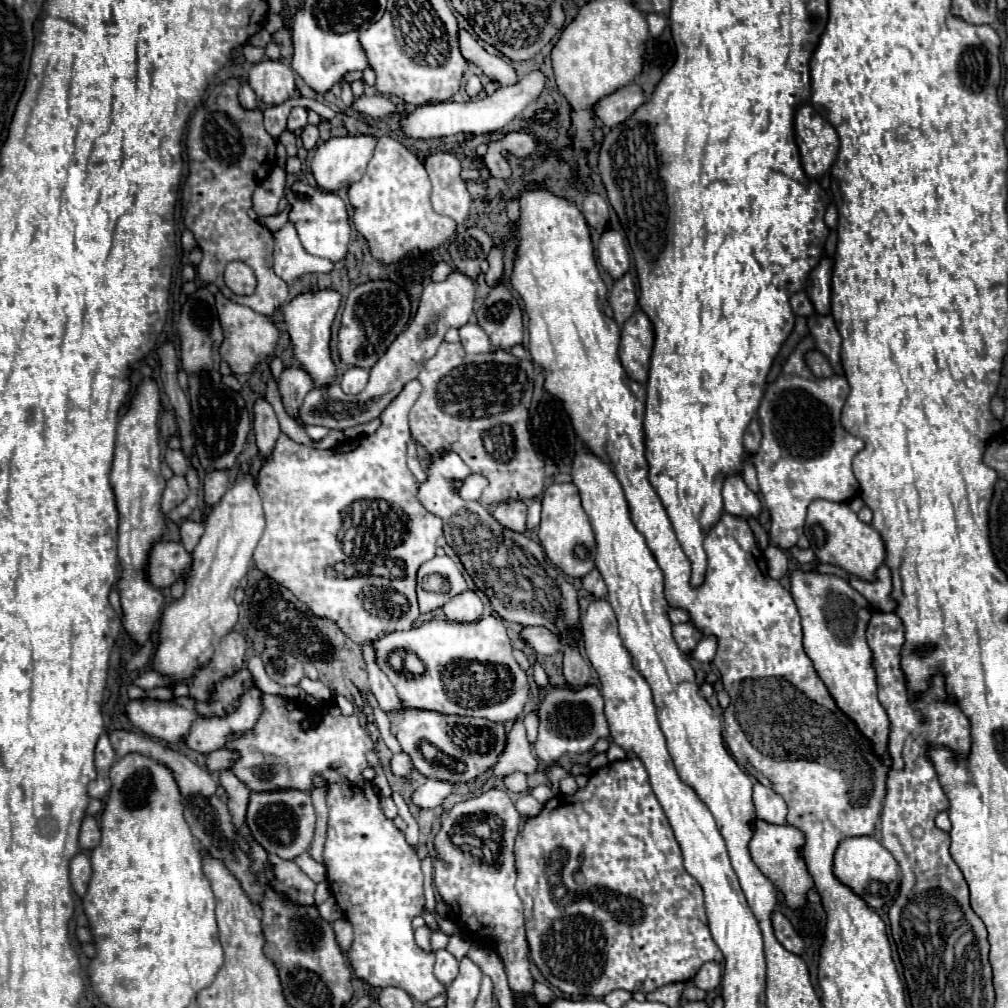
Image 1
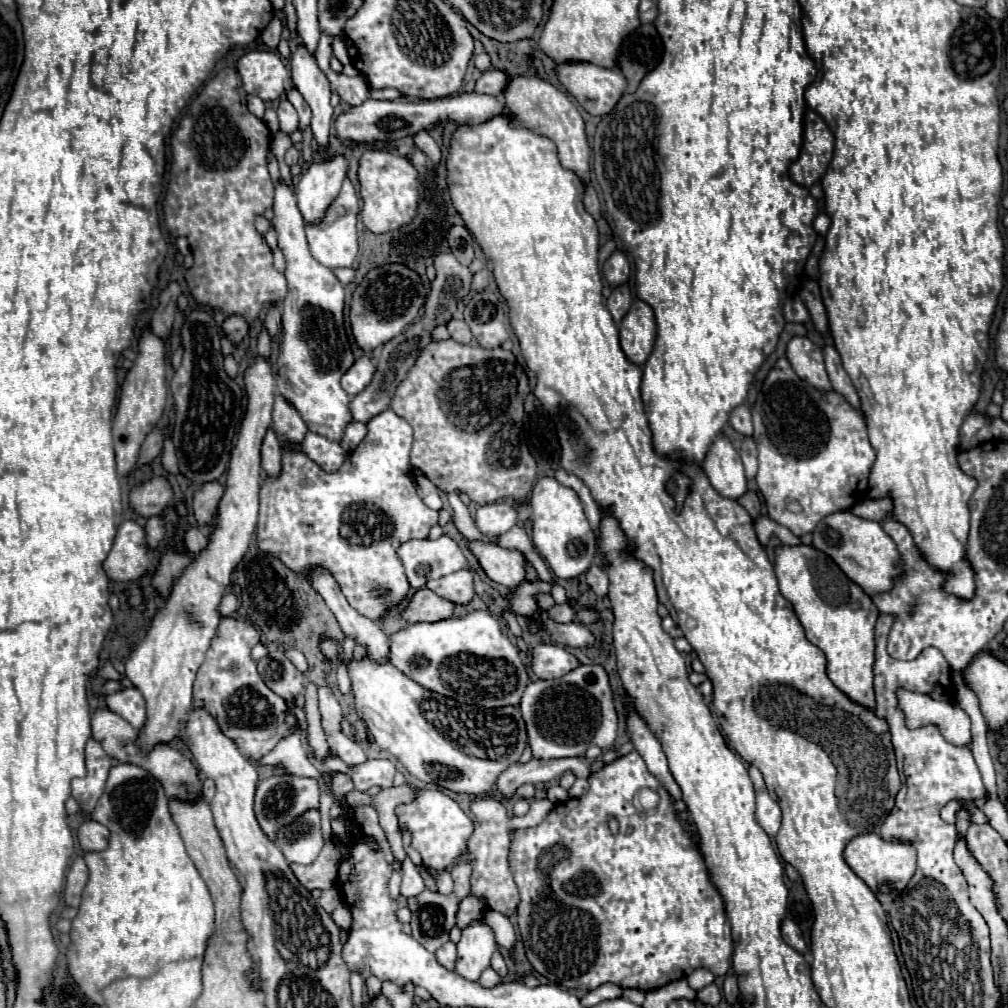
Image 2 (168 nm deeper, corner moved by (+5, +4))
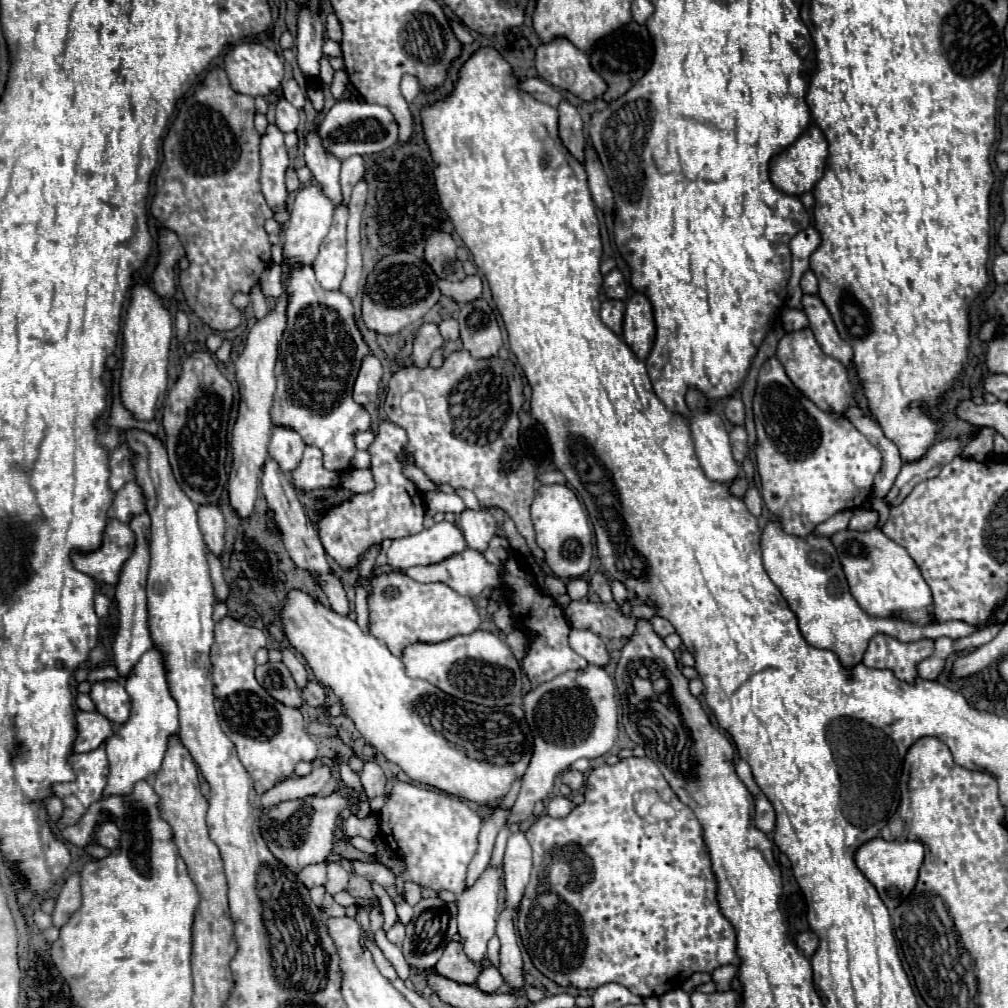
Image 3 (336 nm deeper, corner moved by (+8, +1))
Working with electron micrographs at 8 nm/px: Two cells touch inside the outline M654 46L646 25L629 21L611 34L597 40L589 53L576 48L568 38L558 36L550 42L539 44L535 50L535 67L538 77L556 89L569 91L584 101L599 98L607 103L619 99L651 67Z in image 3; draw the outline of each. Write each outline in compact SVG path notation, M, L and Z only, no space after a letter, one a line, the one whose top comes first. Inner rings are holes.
M629 21L628 24L616 28L611 34L597 40L588 56L593 71L597 72L607 84L607 89L605 89L601 98L610 103L623 96L649 70L654 58L654 46L646 25Z
M558 36L550 42L539 44L537 50L535 50L534 63L540 79L552 84L556 89L567 90L584 101L594 101L601 98L603 92L607 89L605 80L591 68L588 53L576 48L564 36Z

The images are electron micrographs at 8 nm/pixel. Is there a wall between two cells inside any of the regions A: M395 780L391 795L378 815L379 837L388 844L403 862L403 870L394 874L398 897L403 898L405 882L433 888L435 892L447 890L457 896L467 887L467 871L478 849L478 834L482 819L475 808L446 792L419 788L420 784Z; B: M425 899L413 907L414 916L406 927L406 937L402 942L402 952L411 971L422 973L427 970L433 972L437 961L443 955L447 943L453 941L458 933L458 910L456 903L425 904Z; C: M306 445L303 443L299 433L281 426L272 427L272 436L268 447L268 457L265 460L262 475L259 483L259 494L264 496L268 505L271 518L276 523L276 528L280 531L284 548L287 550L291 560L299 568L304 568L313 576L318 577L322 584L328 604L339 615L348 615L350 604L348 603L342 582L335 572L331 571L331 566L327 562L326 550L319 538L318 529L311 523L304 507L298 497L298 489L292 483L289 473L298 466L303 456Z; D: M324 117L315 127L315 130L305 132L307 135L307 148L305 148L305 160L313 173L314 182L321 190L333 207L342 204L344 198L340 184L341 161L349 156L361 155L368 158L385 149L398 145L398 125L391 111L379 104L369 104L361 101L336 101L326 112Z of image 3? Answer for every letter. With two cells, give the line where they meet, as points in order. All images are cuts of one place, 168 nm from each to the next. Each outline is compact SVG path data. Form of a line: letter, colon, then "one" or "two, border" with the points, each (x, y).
A: one
B: one
C: two, border (268, 457), (278, 466), (288, 474)
D: two, border (316, 130), (322, 147), (340, 161)

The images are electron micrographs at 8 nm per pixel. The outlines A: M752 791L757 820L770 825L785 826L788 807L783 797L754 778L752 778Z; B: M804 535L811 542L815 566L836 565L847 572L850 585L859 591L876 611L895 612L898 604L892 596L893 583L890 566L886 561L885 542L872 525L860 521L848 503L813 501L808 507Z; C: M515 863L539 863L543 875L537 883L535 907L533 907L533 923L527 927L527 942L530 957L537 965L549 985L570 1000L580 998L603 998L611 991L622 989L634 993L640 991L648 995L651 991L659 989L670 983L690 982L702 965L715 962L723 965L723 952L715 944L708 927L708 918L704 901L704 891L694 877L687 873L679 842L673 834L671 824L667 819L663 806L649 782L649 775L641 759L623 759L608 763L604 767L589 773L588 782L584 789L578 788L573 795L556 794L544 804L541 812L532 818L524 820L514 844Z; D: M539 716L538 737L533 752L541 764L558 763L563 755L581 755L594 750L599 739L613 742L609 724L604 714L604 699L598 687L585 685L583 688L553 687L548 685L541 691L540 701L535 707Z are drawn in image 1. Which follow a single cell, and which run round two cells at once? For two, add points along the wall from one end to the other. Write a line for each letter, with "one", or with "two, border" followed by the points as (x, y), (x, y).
A: one
B: two, border (884, 564), (877, 570), (876, 578), (873, 581), (867, 581), (852, 575), (849, 577)
C: one
D: one

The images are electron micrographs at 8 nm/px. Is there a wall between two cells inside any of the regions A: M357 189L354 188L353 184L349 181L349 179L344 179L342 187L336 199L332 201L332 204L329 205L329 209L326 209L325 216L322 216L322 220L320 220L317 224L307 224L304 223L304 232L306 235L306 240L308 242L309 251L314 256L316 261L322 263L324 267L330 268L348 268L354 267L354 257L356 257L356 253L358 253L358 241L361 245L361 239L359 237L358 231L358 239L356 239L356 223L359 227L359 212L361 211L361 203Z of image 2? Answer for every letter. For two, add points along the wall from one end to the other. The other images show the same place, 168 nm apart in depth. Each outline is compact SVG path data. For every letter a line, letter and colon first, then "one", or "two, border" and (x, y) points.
A: one

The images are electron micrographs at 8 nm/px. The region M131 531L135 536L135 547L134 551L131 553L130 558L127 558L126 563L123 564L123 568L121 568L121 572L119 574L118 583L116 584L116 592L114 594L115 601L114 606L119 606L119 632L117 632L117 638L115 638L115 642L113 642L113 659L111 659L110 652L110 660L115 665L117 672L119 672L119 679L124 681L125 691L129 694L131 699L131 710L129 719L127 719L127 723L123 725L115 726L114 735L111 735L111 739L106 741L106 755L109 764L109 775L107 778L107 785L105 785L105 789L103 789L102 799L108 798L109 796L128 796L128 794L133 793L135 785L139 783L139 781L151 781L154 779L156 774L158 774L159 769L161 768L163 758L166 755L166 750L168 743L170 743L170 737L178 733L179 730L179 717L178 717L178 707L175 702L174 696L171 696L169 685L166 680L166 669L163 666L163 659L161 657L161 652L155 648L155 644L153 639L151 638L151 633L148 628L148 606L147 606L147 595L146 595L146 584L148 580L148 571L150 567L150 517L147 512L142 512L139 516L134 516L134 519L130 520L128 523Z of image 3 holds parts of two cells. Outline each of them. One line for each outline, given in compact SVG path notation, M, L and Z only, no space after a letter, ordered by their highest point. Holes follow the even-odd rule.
M145 511L139 514L139 516L134 516L134 519L130 520L128 524L135 536L135 547L130 558L127 558L126 563L123 564L123 568L121 568L119 574L118 583L116 584L114 606L116 607L116 604L119 606L119 632L117 632L117 638L115 638L115 642L113 642L113 659L111 659L110 652L110 660L115 665L117 672L119 672L119 679L122 681L128 678L136 661L138 661L145 652L149 652L149 650L155 647L148 628L148 606L146 595L146 584L150 567L150 517Z
M152 648L136 661L132 672L124 680L125 691L131 699L131 710L127 723L115 726L114 735L106 741L109 764L107 785L102 799L109 796L128 796L139 781L151 781L158 774L166 755L170 737L178 733L178 707L171 696L166 680L161 652Z

